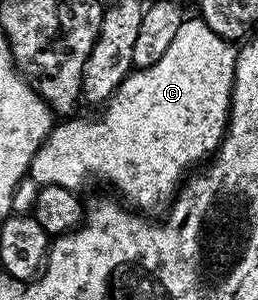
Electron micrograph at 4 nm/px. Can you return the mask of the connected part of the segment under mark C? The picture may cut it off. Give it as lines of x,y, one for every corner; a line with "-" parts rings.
185,18
175,33
175,38
171,41
171,46
167,47
163,56
154,65
146,68
138,68
126,76
125,81
113,91
107,103
100,109
101,117
98,120
73,120
65,118
60,122
54,123
47,138
35,150
35,158
31,158
29,176
35,178
35,182
41,186
63,186
67,190
77,192
81,190
88,180
106,180
119,195
126,205
132,206
137,210
149,210
145,208
157,208
161,203
172,201
179,185
186,179
190,170
196,169
202,162
208,161
209,157
217,151
221,144
221,139
225,136
225,127
229,124
229,107
231,106
231,94
233,93
233,79
235,78
235,68
237,62
238,49
234,41
224,40
211,26
207,26
205,21
200,18

